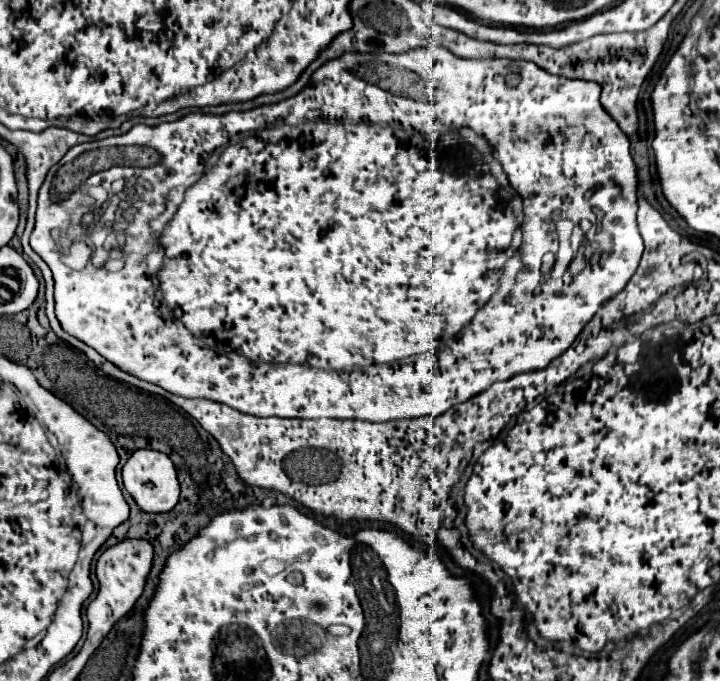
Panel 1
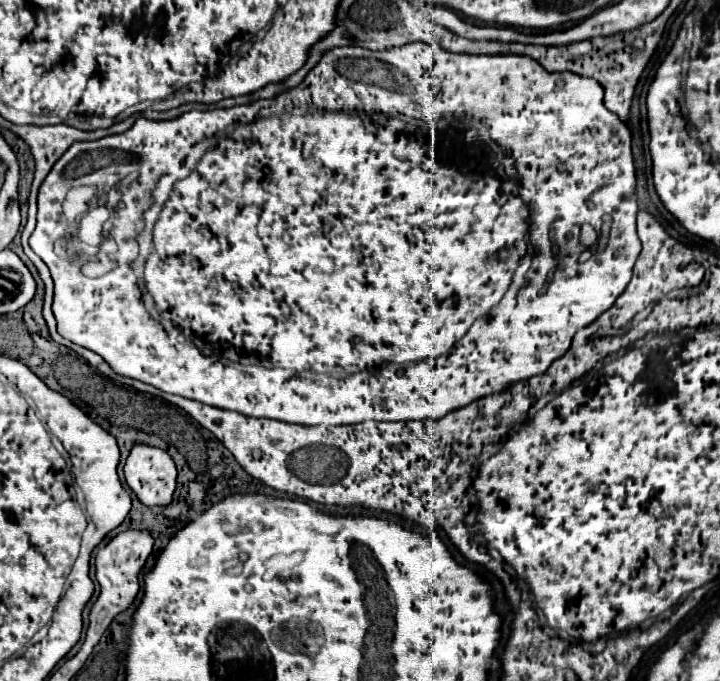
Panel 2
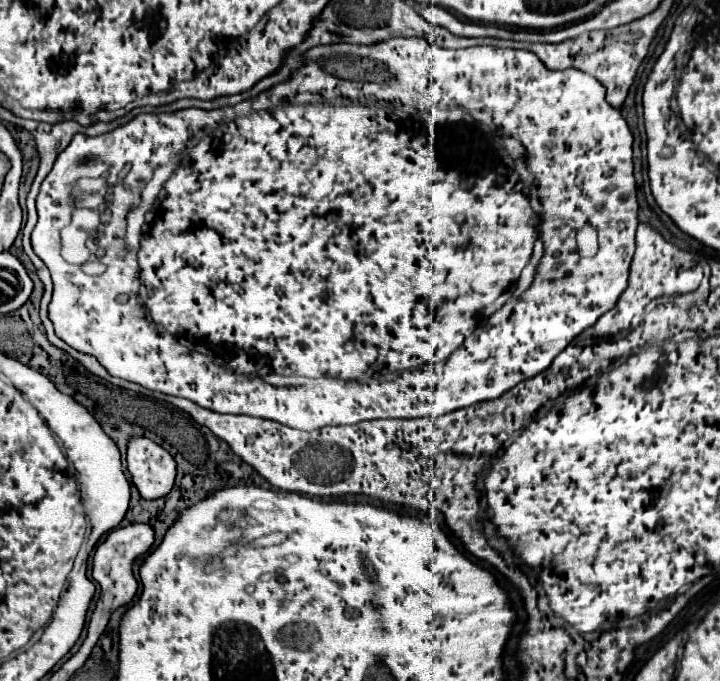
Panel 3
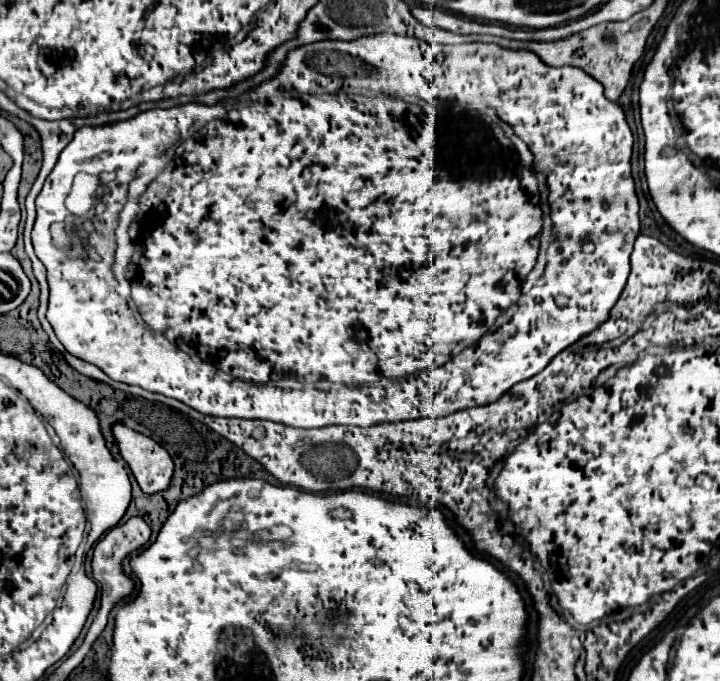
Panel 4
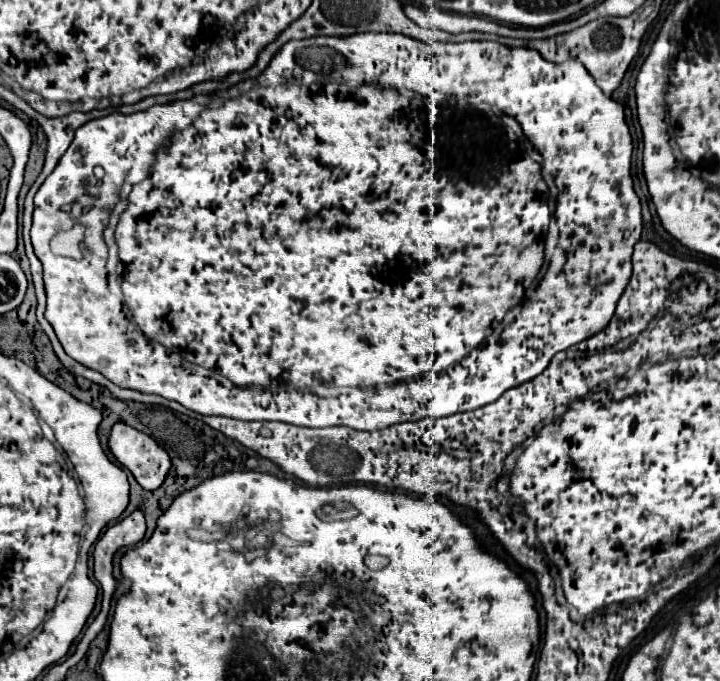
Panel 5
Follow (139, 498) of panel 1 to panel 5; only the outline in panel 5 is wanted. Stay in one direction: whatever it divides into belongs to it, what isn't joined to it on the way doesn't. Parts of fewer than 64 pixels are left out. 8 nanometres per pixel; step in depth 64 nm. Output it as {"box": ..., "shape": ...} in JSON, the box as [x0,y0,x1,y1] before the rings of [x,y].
{"box":[108,424,170,490],"shape":[[[116,424],[108,446],[114,458],[134,474],[144,490],[156,490],[164,482],[170,470],[170,456],[148,434],[128,424]]]}

